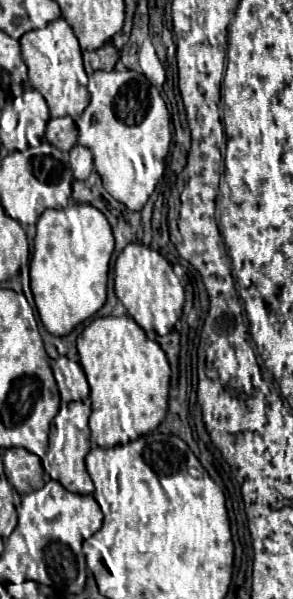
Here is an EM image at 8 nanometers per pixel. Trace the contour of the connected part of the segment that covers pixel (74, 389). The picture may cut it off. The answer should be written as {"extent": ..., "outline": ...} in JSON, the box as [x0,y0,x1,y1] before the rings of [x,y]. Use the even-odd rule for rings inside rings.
{"extent":[54,357,90,403],"outline":[[[68,357],[56,359],[54,373],[56,373],[56,379],[58,379],[61,402],[70,403],[70,401],[88,399],[90,389],[88,389],[88,383],[86,383],[86,375],[76,361],[70,361]]]}

